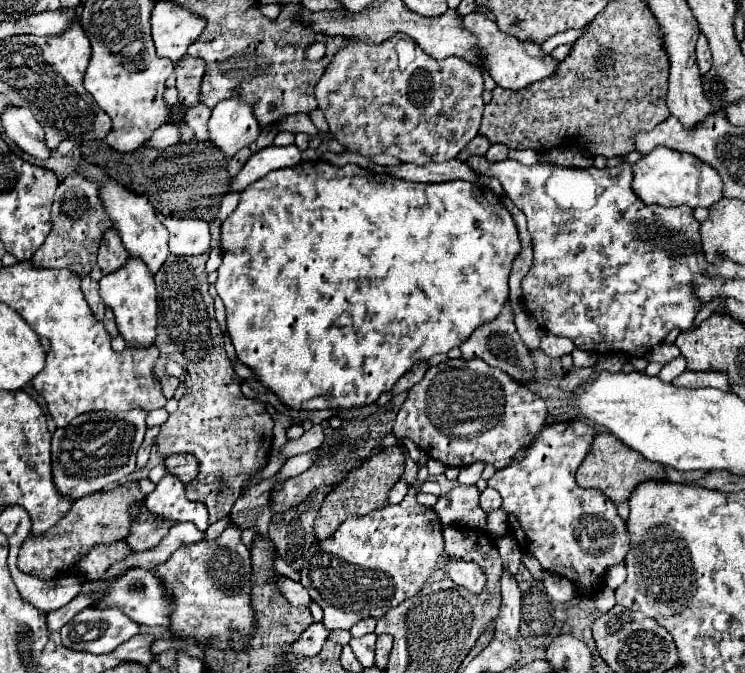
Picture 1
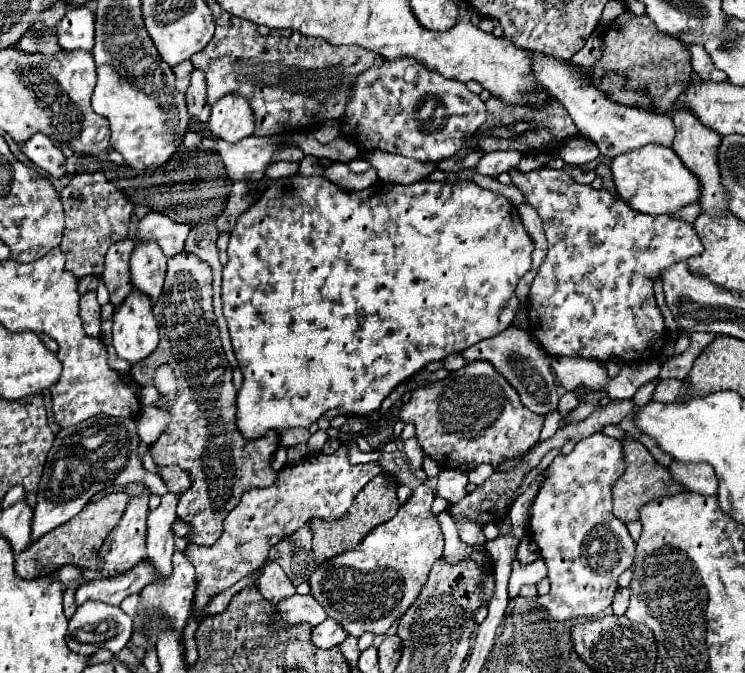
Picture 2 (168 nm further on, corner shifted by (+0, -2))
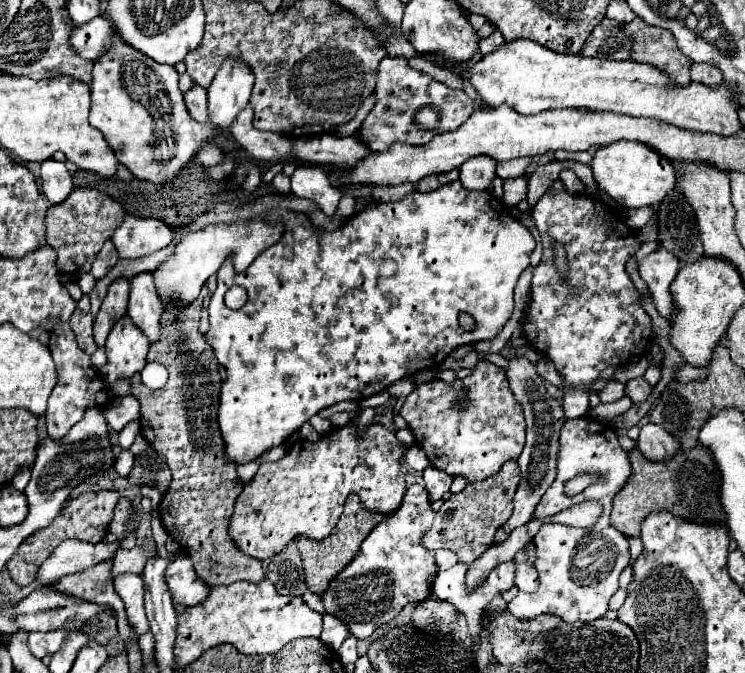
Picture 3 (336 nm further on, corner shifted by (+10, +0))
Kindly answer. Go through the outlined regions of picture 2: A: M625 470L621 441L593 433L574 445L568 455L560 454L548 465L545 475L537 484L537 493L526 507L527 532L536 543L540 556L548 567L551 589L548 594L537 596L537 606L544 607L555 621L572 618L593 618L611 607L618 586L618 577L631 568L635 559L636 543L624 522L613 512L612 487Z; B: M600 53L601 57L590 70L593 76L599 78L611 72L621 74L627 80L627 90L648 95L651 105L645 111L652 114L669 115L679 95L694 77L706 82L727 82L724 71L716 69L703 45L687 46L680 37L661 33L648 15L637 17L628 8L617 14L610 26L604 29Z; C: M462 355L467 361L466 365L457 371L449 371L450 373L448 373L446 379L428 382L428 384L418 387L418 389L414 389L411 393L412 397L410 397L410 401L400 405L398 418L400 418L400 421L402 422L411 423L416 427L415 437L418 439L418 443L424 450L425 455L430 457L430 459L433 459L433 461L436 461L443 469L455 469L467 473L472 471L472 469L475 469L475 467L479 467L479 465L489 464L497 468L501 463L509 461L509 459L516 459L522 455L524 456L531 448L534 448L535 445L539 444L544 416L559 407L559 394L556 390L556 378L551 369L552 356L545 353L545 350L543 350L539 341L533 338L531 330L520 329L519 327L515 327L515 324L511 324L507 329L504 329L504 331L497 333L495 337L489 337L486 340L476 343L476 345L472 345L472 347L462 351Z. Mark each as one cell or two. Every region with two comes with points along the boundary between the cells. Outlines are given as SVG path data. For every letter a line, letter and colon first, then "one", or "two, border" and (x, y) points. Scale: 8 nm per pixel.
A: one
B: two, border (689, 46), (690, 65), (694, 76)
C: two, border (467, 362), (476, 359), (486, 360), (515, 390), (519, 399), (527, 408), (543, 416)

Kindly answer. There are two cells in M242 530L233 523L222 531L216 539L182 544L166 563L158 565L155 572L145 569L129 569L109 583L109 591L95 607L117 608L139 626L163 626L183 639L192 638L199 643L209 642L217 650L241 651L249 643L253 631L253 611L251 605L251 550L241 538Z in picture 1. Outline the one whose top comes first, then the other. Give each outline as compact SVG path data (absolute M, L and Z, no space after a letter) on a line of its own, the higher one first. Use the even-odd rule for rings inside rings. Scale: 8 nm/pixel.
M233 523L216 539L182 544L166 563L158 565L155 575L163 581L175 609L169 630L183 639L209 642L217 650L241 651L253 631L251 605L251 550L241 538L242 530Z
M129 569L122 575L109 583L109 591L100 602L95 603L95 607L102 609L117 608L123 611L125 615L139 626L163 626L170 627L170 618L175 609L172 597L169 596L167 589L163 587L163 581L160 580L155 572L145 569Z

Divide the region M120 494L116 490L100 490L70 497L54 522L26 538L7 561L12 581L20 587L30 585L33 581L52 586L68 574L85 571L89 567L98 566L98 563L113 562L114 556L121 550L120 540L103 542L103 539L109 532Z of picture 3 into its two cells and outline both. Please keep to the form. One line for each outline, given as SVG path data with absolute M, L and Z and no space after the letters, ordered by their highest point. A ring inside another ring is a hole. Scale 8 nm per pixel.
M113 490L86 491L80 495L70 497L67 504L50 523L48 527L35 531L33 535L25 539L25 542L18 547L18 550L7 561L7 568L12 581L20 587L30 585L35 581L35 577L40 566L50 557L52 551L58 544L66 540L83 541L90 544L103 542L114 515L114 508L121 497L121 493Z
M66 540L58 544L50 557L40 566L35 581L52 586L68 574L85 571L98 563L113 562L121 550L120 540L90 544L77 540Z

